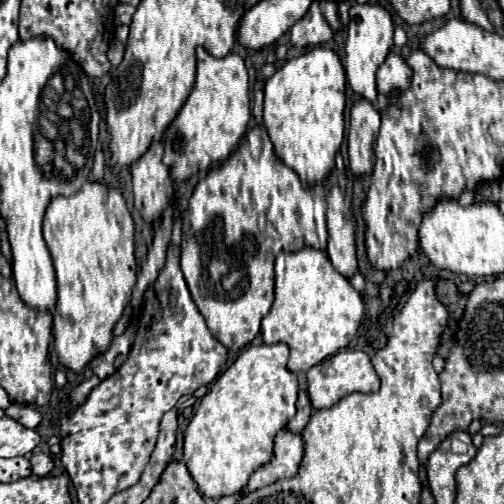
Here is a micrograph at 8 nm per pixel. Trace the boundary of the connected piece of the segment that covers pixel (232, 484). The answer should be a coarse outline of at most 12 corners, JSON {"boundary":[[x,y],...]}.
{"boundary":[[250,344],[184,430],[204,496],[240,492],[296,414],[288,346]]}

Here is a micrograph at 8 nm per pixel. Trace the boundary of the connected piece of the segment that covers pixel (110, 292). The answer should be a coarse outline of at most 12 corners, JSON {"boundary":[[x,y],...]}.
{"boundary":[[118,188],[52,198],[42,232],[62,366],[110,346],[136,284]]}

